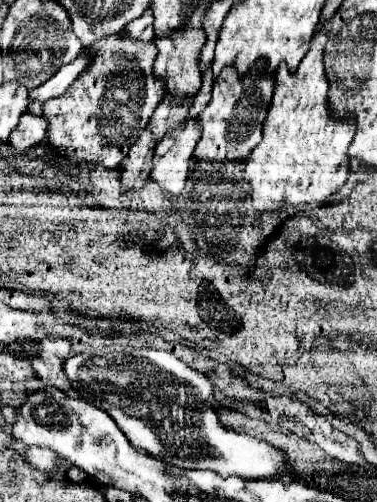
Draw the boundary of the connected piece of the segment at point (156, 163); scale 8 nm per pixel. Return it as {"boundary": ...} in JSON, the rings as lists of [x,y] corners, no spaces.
{"boundary":[[[197,118],[183,120],[177,128],[169,130],[155,148],[151,178],[171,194],[181,194],[191,170],[191,156],[201,138],[201,124]]]}

